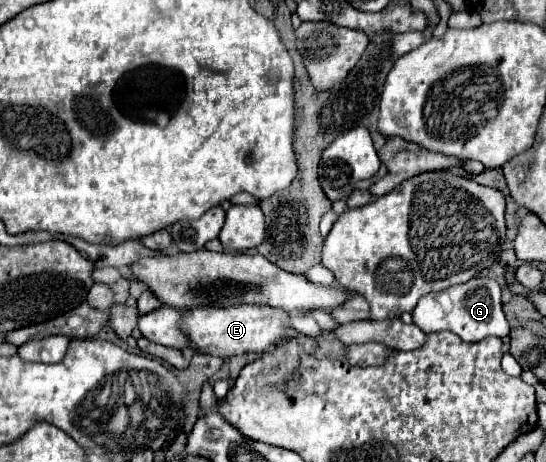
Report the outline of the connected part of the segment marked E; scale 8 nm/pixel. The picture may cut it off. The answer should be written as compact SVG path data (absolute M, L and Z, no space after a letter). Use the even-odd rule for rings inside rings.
M202 306L194 310L186 310L182 330L188 334L188 338L196 344L198 352L212 354L212 356L234 356L234 354L264 354L270 350L270 346L278 346L292 336L290 328L290 314L284 310L272 308L272 306Z

